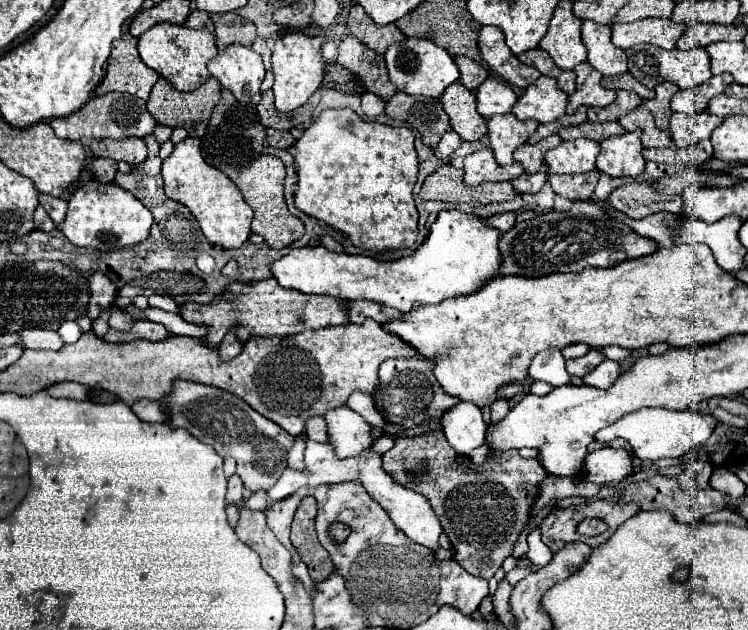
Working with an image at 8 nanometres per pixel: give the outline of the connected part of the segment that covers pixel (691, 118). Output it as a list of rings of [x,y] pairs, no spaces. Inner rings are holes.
[[[672,113],[670,117],[670,135],[676,147],[690,147],[696,141],[710,139],[712,131],[722,123],[722,117],[710,115],[710,113],[696,113],[696,115],[684,115],[684,113]]]

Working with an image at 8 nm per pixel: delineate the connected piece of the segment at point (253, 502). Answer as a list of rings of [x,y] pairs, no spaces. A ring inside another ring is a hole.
[[[266,491],[252,493],[252,497],[246,501],[246,507],[252,507],[252,509],[258,509],[258,511],[264,511],[264,509],[268,507],[268,493],[266,493]]]

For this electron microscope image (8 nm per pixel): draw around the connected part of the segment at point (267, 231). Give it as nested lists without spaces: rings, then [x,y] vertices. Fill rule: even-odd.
[[[262,155],[258,161],[254,161],[252,165],[244,167],[244,169],[234,169],[224,165],[224,173],[240,187],[240,191],[244,193],[246,203],[254,209],[254,221],[252,221],[252,231],[262,235],[264,241],[272,247],[272,249],[282,249],[292,245],[296,239],[300,239],[304,235],[304,223],[294,217],[284,201],[284,179],[286,179],[286,169],[282,165],[282,161],[274,155]]]

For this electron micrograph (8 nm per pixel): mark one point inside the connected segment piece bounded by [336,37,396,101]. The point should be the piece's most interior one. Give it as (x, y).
(352, 55)

